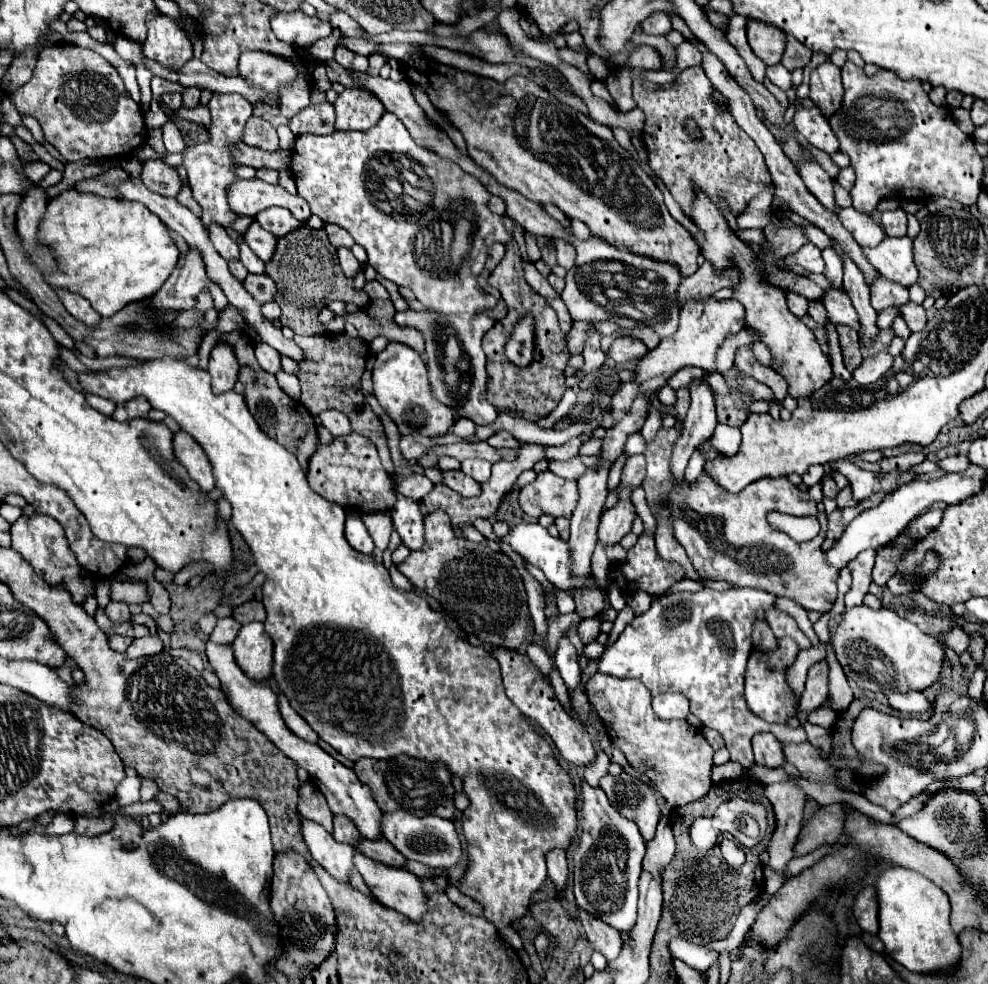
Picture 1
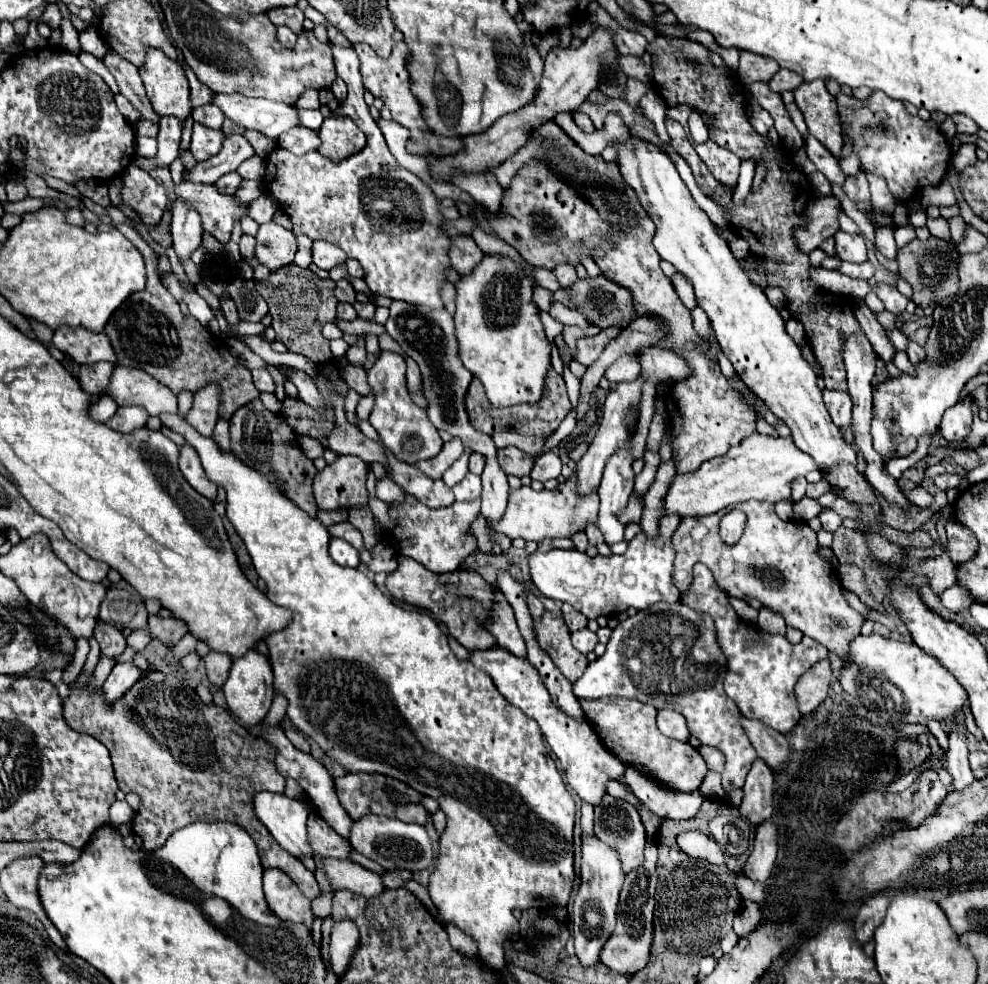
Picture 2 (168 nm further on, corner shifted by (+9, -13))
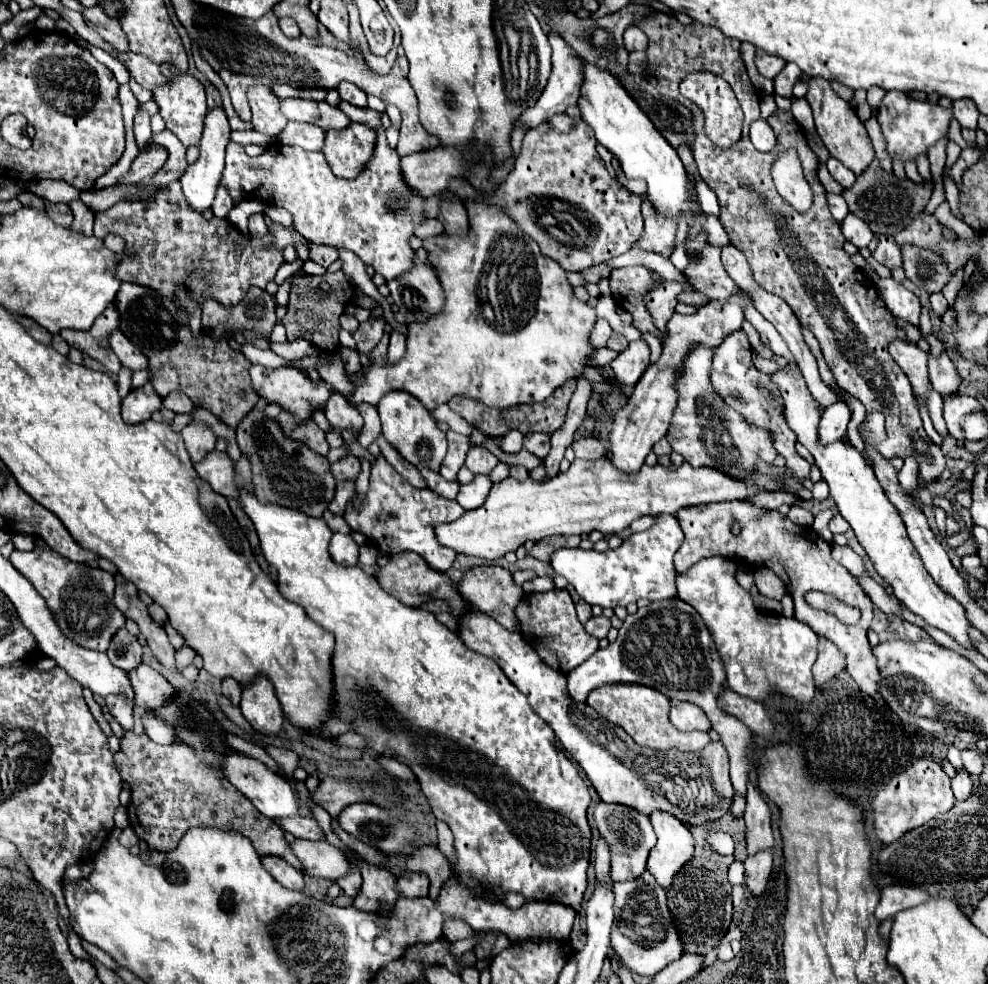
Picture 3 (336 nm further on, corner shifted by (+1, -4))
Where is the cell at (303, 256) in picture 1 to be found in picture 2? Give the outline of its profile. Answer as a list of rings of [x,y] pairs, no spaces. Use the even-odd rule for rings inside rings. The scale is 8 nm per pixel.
[[[294,263],[272,273],[266,283],[256,283],[258,293],[270,305],[276,341],[284,343],[288,351],[308,357],[316,365],[328,363],[332,359],[328,341],[322,335],[322,325],[326,321],[336,319],[338,299],[334,295],[334,287],[336,287],[334,281],[318,279],[310,269],[300,269]]]

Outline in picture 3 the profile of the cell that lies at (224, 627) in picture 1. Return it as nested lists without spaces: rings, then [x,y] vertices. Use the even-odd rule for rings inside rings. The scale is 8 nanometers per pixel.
[[[224,678],[224,680],[222,680],[222,694],[224,694],[226,698],[230,698],[232,704],[238,706],[240,694],[242,694],[242,684],[236,682],[234,678]]]

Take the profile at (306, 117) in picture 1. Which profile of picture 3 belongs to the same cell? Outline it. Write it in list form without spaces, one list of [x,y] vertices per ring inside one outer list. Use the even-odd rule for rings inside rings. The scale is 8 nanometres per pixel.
[[[288,122],[284,132],[278,136],[282,144],[294,144],[302,146],[304,150],[320,150],[324,146],[324,130],[314,124],[302,124],[302,122]]]

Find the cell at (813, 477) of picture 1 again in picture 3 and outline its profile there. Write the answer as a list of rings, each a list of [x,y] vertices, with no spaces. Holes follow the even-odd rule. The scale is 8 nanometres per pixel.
[[[736,330],[716,348],[712,380],[714,380],[714,388],[718,388],[718,394],[724,396],[724,400],[726,400],[726,404],[730,404],[730,408],[736,408],[736,412],[742,412],[742,416],[746,416],[746,420],[750,420],[750,424],[754,422],[754,424],[760,424],[762,428],[770,428],[770,432],[774,436],[776,452],[786,458],[786,468],[794,474],[794,478],[800,484],[804,484],[810,476],[810,462],[804,460],[796,452],[796,448],[794,448],[796,436],[794,436],[794,432],[790,432],[790,426],[786,424],[786,420],[782,416],[782,404],[778,404],[778,396],[774,396],[774,388],[770,388],[768,374],[762,374],[752,364],[752,344],[744,330]]]

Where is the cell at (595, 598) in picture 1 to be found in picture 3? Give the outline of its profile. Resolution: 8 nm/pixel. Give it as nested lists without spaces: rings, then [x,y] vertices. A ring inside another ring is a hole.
[[[570,588],[570,592],[572,592],[572,598],[574,598],[574,604],[576,604],[576,612],[578,612],[578,620],[582,622],[582,624],[586,624],[590,618],[592,618],[592,608],[590,608],[590,604],[586,604],[576,592],[574,592],[574,588]]]

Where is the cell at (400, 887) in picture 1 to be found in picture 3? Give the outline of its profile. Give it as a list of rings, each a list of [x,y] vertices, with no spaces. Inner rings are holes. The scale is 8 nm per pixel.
[[[296,840],[292,850],[310,876],[338,880],[352,870],[348,856],[342,850],[330,846],[326,840]]]

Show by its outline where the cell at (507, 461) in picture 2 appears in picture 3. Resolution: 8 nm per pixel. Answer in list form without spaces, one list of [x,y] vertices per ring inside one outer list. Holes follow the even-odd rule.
[[[526,434],[524,436],[524,448],[532,452],[538,458],[546,458],[550,450],[550,436],[548,434]]]

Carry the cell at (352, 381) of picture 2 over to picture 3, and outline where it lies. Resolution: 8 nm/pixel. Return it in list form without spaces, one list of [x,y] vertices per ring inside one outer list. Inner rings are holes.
[[[384,316],[378,320],[370,318],[366,324],[360,324],[360,328],[354,332],[354,340],[356,340],[358,350],[368,356],[376,348],[376,344],[380,342],[382,332],[384,332]]]

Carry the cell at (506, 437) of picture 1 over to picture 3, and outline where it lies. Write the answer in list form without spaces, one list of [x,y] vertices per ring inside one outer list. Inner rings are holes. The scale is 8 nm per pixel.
[[[472,446],[468,450],[468,456],[466,456],[466,462],[464,462],[474,474],[490,474],[494,470],[494,466],[498,464],[498,458],[482,448],[482,446]]]

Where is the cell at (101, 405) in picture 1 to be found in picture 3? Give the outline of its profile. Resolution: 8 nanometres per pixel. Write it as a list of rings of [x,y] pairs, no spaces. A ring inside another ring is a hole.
[[[122,368],[118,374],[118,394],[120,398],[126,398],[126,394],[130,392],[130,376],[132,372],[128,368]]]

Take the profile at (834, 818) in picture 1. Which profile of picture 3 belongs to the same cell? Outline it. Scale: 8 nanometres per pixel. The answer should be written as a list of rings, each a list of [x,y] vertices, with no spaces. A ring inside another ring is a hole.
[[[928,758],[916,760],[906,772],[894,776],[890,782],[882,784],[876,790],[876,796],[872,800],[872,818],[876,836],[882,844],[896,842],[906,832],[924,826],[928,820],[948,812],[952,806],[954,794],[950,790],[950,776],[934,760]]]

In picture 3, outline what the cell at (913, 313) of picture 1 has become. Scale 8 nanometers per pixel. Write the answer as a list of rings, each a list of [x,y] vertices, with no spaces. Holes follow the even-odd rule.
[[[942,352],[940,356],[928,354],[928,372],[930,372],[930,382],[942,396],[958,390],[960,378],[946,352]]]

